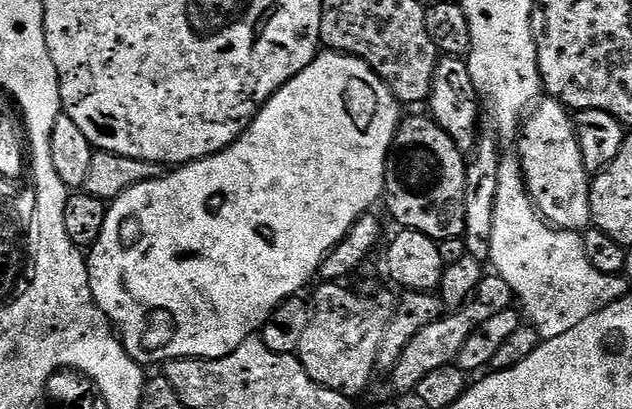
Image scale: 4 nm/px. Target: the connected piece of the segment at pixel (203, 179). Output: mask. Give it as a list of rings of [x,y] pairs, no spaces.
[[[324,49],[315,55],[306,68],[297,72],[297,76],[290,78],[267,103],[260,106],[259,115],[233,144],[213,156],[172,169],[161,178],[137,184],[110,203],[105,216],[105,228],[101,228],[101,236],[97,236],[86,255],[87,271],[93,296],[101,300],[101,312],[105,312],[123,339],[128,356],[140,364],[166,364],[177,358],[220,358],[229,356],[229,352],[233,352],[247,338],[258,335],[276,307],[285,299],[303,292],[307,281],[318,275],[327,255],[346,236],[349,228],[374,207],[371,205],[378,198],[380,201],[384,197],[387,158],[391,155],[391,145],[401,121],[399,109],[401,103],[395,93],[383,83],[373,68],[369,68],[369,64],[365,64],[365,60],[354,58],[352,54],[341,54],[338,50]]]

